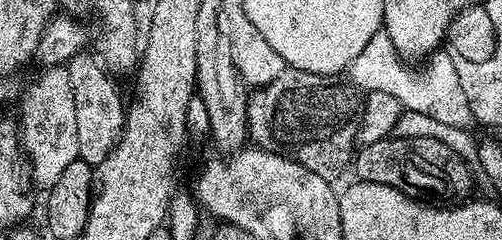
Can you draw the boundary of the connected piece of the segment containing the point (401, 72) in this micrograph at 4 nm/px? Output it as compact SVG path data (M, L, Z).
M380 31L366 44L362 52L355 57L347 69L349 81L358 87L361 93L389 93L398 100L405 111L428 116L448 128L466 128L473 125L475 118L470 112L466 92L459 83L455 57L444 48L438 49L425 59L420 70L412 68L400 57L388 34Z

